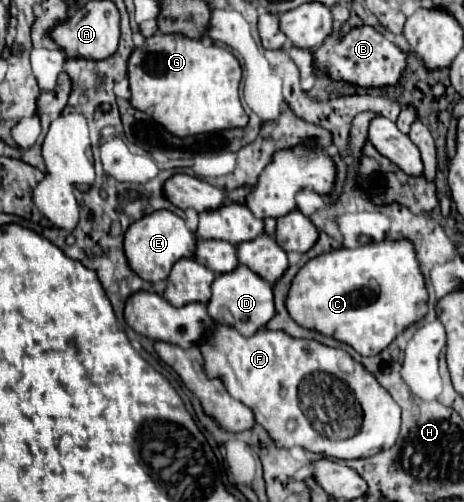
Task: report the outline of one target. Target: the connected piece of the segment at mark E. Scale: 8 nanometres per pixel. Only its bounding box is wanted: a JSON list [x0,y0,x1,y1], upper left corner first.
[124,210,194,282]

